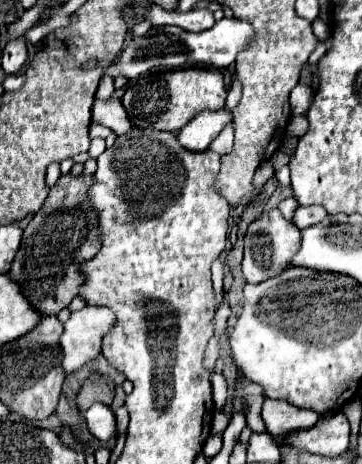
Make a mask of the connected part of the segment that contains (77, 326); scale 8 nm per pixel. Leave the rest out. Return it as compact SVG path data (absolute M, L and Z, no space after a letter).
M85 306L71 314L61 336L63 368L71 374L101 354L101 340L115 326L115 314L103 306Z

